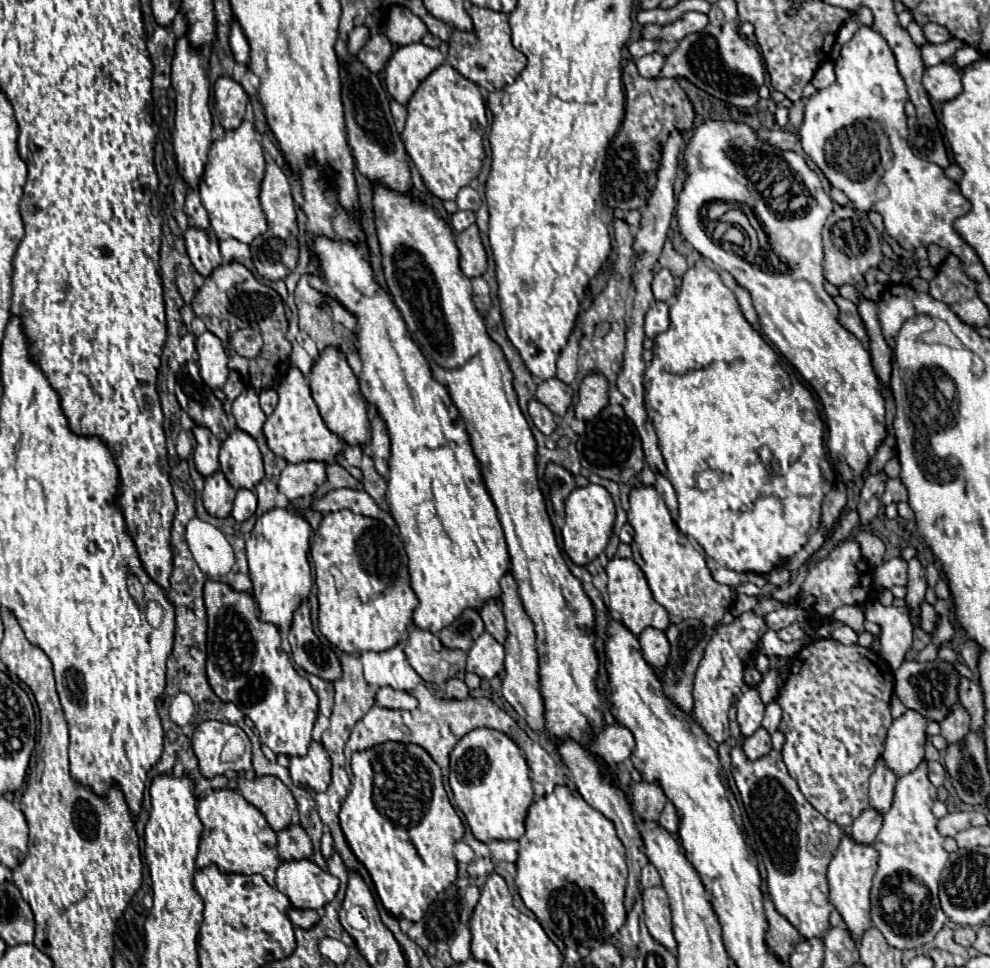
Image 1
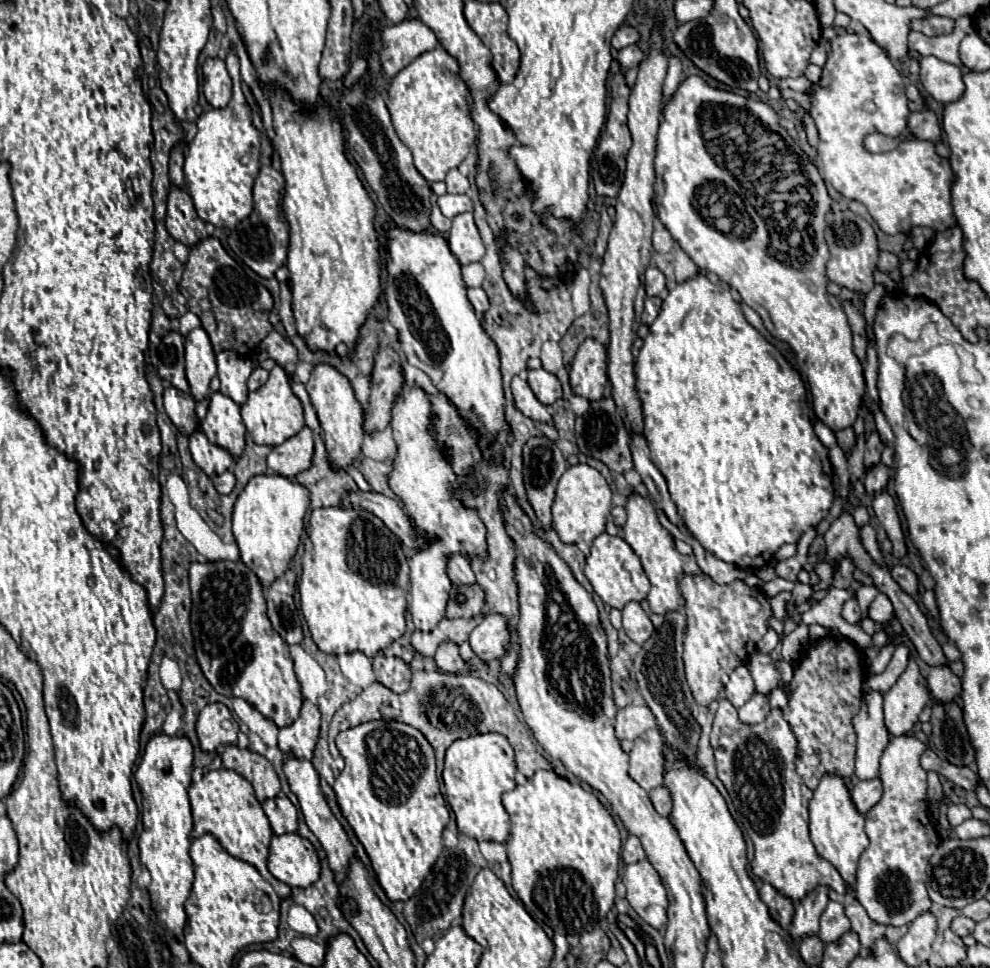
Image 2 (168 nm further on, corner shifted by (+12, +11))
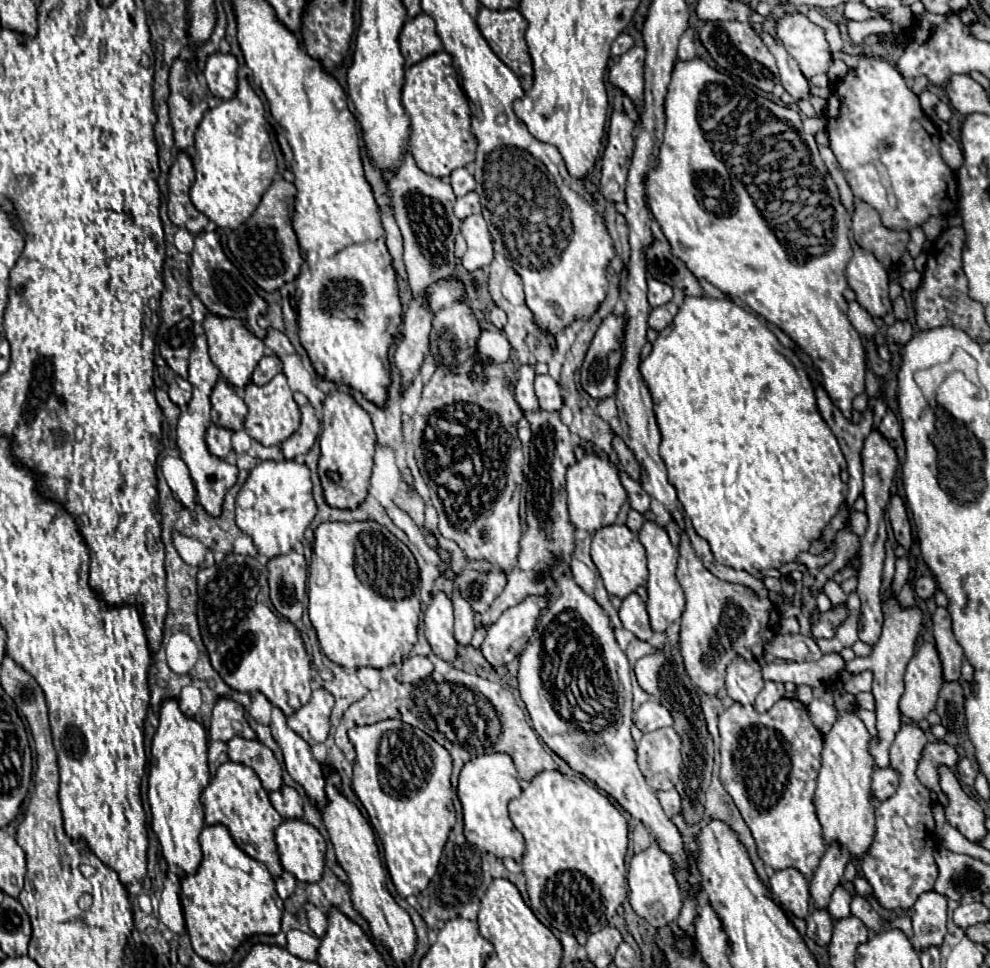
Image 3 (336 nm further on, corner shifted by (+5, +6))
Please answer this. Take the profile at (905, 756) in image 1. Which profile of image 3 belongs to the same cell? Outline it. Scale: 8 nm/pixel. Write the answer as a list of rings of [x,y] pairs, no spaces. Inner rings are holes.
[[[921,644],[905,672],[905,694],[899,702],[901,714],[913,722],[923,720],[937,702],[943,684],[943,668],[935,644]]]

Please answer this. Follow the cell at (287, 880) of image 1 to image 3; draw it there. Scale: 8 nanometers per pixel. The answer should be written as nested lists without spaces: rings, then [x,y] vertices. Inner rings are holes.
[[[283,820],[275,830],[281,864],[301,882],[319,882],[325,866],[325,840],[305,820]]]

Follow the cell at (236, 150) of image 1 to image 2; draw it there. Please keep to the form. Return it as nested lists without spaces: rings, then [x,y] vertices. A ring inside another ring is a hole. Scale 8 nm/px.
[[[230,45],[224,61],[234,81],[232,99],[226,109],[212,109],[198,117],[196,135],[188,145],[184,177],[198,217],[214,227],[232,229],[252,213],[252,185],[260,169],[260,135],[252,125],[250,107],[240,89],[238,53],[234,45]]]

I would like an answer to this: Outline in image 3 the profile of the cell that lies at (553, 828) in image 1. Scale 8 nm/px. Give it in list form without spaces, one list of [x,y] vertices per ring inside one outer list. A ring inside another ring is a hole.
[[[551,770],[551,772],[541,772],[537,774],[529,786],[521,792],[519,798],[511,800],[509,802],[509,816],[515,824],[515,828],[523,834],[525,838],[525,844],[527,844],[527,850],[523,854],[523,874],[527,878],[527,892],[529,892],[529,898],[531,898],[531,908],[533,912],[537,912],[549,926],[561,930],[561,932],[567,932],[567,934],[595,934],[597,930],[601,930],[603,926],[609,924],[609,920],[615,916],[615,910],[619,908],[619,904],[627,898],[627,892],[625,892],[625,876],[627,876],[627,870],[625,870],[625,852],[627,852],[627,820],[623,818],[623,814],[607,800],[607,796],[603,796],[593,784],[585,782],[583,778],[565,778],[559,770]]]

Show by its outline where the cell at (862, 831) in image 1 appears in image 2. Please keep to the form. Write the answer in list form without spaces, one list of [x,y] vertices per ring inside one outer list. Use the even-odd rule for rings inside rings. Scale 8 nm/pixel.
[[[854,779],[854,787],[852,787],[852,803],[858,809],[858,813],[866,815],[882,797],[882,783],[880,779],[872,779],[872,781],[860,781]]]

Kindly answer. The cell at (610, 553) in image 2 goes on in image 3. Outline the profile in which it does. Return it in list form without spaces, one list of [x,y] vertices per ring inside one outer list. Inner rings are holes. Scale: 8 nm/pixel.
[[[613,524],[613,526],[603,526],[601,530],[595,530],[593,534],[593,542],[591,542],[591,558],[595,562],[595,566],[601,572],[603,584],[607,588],[609,594],[615,594],[619,598],[625,598],[627,594],[635,592],[637,586],[645,586],[647,584],[647,556],[645,556],[645,548],[639,542],[637,534],[631,532],[625,524]]]

